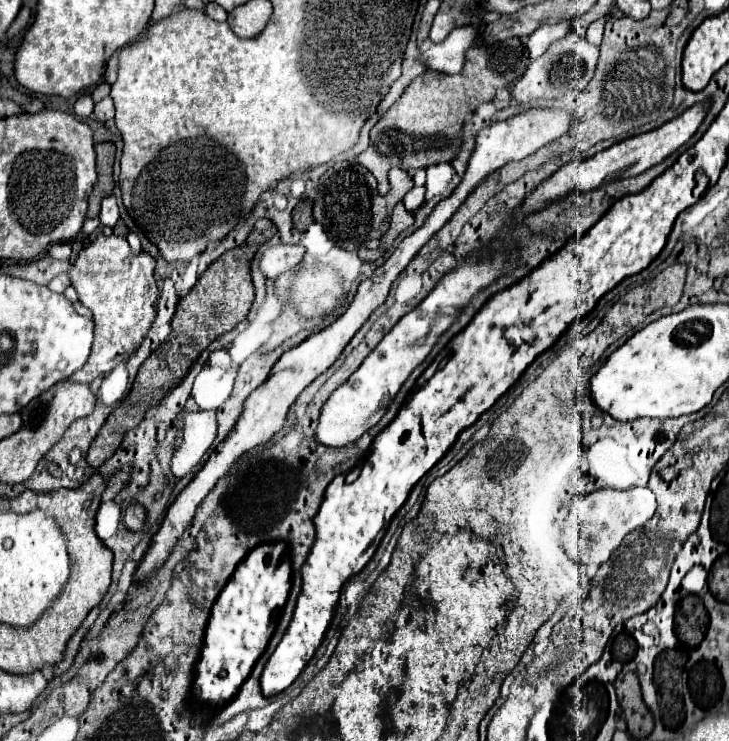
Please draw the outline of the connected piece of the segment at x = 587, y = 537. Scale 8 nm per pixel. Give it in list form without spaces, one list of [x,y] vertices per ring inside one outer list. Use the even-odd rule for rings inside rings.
[[[610,487],[596,489],[572,503],[562,529],[564,531],[562,547],[572,561],[582,565],[594,563],[596,567],[600,567],[602,563],[608,561],[610,553],[622,543],[622,539],[630,531],[644,527],[644,523],[652,519],[654,511],[656,511],[656,499],[648,487],[632,487],[626,491]]]

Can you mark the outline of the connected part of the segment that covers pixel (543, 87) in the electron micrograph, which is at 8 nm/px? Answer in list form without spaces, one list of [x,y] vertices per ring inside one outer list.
[[[570,31],[564,39],[552,43],[546,55],[542,55],[540,59],[532,61],[526,67],[524,75],[514,81],[512,95],[518,103],[528,103],[534,99],[556,99],[572,89],[584,89],[594,77],[594,71],[598,67],[598,57],[600,57],[598,45],[592,45],[586,37],[580,37],[574,31]]]

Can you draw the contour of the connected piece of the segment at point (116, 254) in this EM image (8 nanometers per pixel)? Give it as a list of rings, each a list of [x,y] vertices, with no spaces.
[[[100,233],[96,237],[96,241],[92,241],[86,249],[80,251],[76,263],[70,269],[70,279],[72,279],[72,285],[78,293],[78,297],[80,297],[80,303],[86,305],[94,313],[96,329],[94,329],[92,353],[88,357],[86,365],[82,369],[78,369],[70,379],[80,381],[80,383],[92,383],[98,375],[112,371],[116,363],[120,363],[124,357],[130,357],[138,349],[138,345],[146,337],[146,333],[148,333],[148,329],[150,329],[150,325],[156,317],[154,303],[156,303],[156,297],[158,297],[158,287],[156,287],[156,281],[154,281],[154,275],[152,275],[154,265],[156,265],[156,261],[144,251],[140,255],[132,255],[128,241],[124,237],[118,237],[118,235],[104,237]]]

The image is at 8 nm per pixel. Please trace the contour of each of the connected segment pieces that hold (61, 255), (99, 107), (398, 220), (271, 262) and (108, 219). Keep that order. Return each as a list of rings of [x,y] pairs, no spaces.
[[[60,243],[60,245],[50,245],[46,255],[54,257],[54,259],[68,259],[70,257],[70,243]]]
[[[104,97],[102,101],[98,101],[94,105],[94,115],[100,119],[100,121],[108,121],[108,119],[114,119],[114,103],[110,97]]]
[[[398,203],[398,205],[394,207],[392,219],[390,219],[390,227],[388,227],[388,231],[382,235],[382,239],[380,239],[382,247],[388,251],[388,249],[392,247],[392,243],[394,243],[394,239],[396,239],[406,227],[410,227],[412,223],[414,223],[412,213],[406,211],[406,207],[404,207],[402,203]]]
[[[272,245],[260,259],[260,271],[266,279],[276,279],[280,273],[296,267],[302,261],[304,253],[306,249],[300,245]]]
[[[110,195],[102,201],[102,209],[100,209],[100,223],[106,225],[106,227],[114,227],[116,221],[118,221],[118,205],[116,205],[116,199]]]

